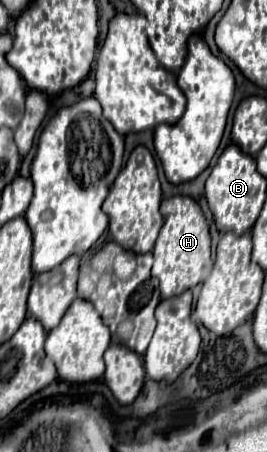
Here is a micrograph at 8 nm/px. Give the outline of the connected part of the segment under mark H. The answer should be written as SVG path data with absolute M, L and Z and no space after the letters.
M173 196L173 198L163 200L161 214L165 216L165 224L163 224L159 238L155 242L155 248L153 248L155 264L153 264L151 274L159 280L161 298L171 298L171 296L179 296L185 290L197 286L199 282L203 282L209 276L211 266L213 266L213 262L211 262L211 236L209 236L209 226L207 226L203 212L201 212L201 206L191 196Z

